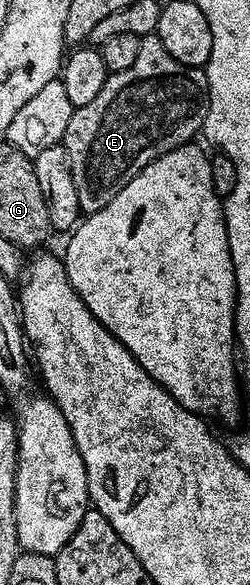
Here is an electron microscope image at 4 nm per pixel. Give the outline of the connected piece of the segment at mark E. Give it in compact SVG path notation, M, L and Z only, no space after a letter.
M141 43L138 47L138 56L131 67L126 67L126 71L118 71L117 73L109 73L106 83L102 87L102 91L98 91L96 98L90 103L73 108L70 123L66 123L66 131L64 132L63 147L66 155L70 159L70 171L74 175L74 187L78 187L78 207L81 214L97 213L102 211L102 207L106 207L106 203L110 203L110 199L114 199L114 195L118 195L118 191L122 191L122 187L126 187L126 183L130 183L130 179L134 179L134 175L138 175L138 171L142 171L142 167L146 167L156 157L161 157L166 151L176 149L180 145L187 145L193 140L192 137L201 132L204 128L204 116L208 110L208 80L204 74L203 68L195 69L189 65L178 63L178 59L174 59L165 49L160 48L159 44L152 43L152 46Z

